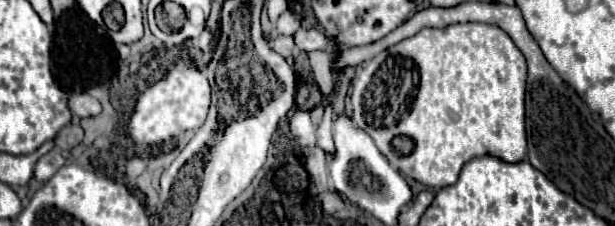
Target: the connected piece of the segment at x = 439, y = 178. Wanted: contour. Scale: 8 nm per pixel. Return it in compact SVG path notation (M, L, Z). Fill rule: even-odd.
M468 22L446 28L422 28L418 34L382 50L370 58L352 82L352 116L366 130L380 152L404 176L440 190L458 180L466 162L474 156L494 156L508 164L526 158L524 126L526 60L512 38L498 26Z

